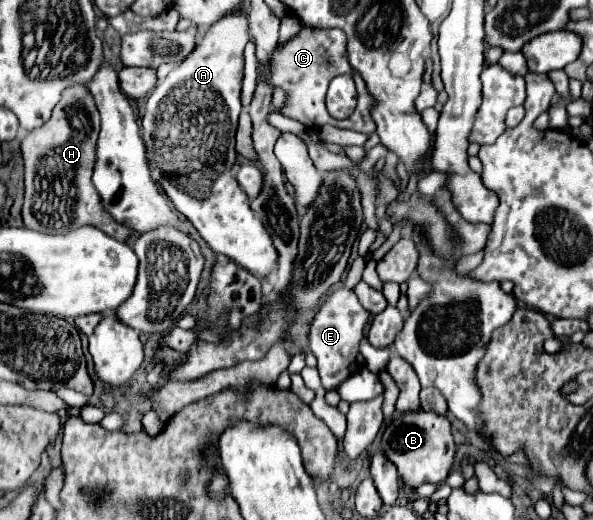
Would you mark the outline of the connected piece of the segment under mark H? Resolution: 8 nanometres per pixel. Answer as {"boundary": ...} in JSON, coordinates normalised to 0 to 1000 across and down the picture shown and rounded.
{"boundary":[[[128,162],[105,177],[88,223],[34,273],[40,304],[40,435],[61,446],[118,446],[135,435],[162,435],[182,454],[216,465],[223,442],[199,431],[175,400],[155,354],[155,300],[169,254],[169,219],[145,165]]]}

